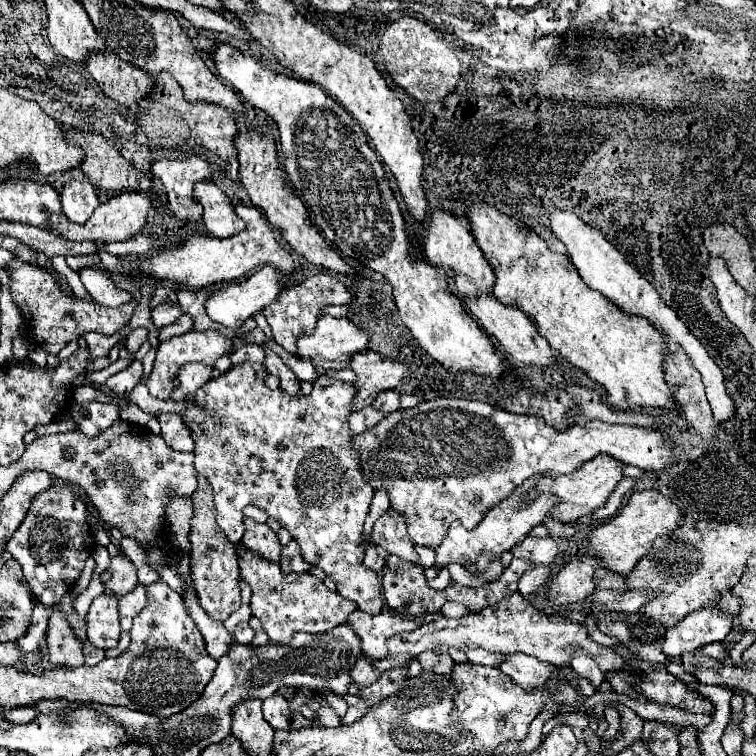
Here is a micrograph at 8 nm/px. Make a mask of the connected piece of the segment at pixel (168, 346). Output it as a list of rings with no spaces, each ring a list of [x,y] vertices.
[[[190,331],[186,335],[174,337],[170,341],[162,341],[156,353],[156,361],[154,361],[154,369],[150,373],[150,379],[146,383],[148,391],[152,397],[156,399],[170,399],[172,391],[174,391],[174,381],[178,379],[178,371],[182,365],[186,363],[204,363],[208,367],[214,367],[214,363],[224,357],[230,355],[234,349],[234,339],[224,337],[220,331]]]

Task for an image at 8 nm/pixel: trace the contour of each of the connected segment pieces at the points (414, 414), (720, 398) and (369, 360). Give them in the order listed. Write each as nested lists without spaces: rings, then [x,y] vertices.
[[[432,399],[412,409],[400,409],[382,419],[376,427],[354,437],[354,449],[362,459],[362,475],[374,489],[388,489],[390,503],[408,525],[408,535],[416,545],[436,549],[444,539],[452,521],[460,521],[466,529],[474,529],[502,499],[506,499],[514,487],[532,475],[544,473],[558,477],[582,467],[588,459],[606,453],[614,459],[636,465],[640,469],[666,469],[678,461],[678,449],[670,447],[670,439],[662,431],[636,427],[636,425],[608,425],[592,421],[586,425],[572,425],[564,431],[556,431],[544,423],[542,417],[508,413],[500,407],[482,401],[468,399]]]
[[[562,209],[550,211],[550,229],[566,245],[570,261],[576,265],[580,277],[584,279],[584,283],[588,287],[592,287],[594,291],[600,291],[604,297],[608,297],[612,303],[616,303],[622,311],[626,311],[630,315],[646,317],[654,327],[658,327],[662,333],[670,335],[672,339],[676,339],[686,349],[686,353],[692,357],[694,367],[702,375],[702,381],[706,387],[706,397],[715,421],[725,423],[728,419],[732,419],[734,417],[734,403],[724,389],[724,375],[718,369],[718,365],[712,361],[712,357],[708,355],[704,345],[678,319],[678,315],[660,299],[660,295],[644,279],[644,275],[638,275],[638,269],[634,269],[634,267],[630,267],[630,263],[626,263],[626,257],[604,237],[604,233],[590,227],[588,223],[584,223],[572,211],[562,211]]]
[[[362,351],[352,355],[350,369],[354,369],[358,395],[354,399],[352,409],[360,411],[376,399],[378,393],[394,389],[400,383],[406,383],[410,379],[410,363],[388,359],[374,351]]]

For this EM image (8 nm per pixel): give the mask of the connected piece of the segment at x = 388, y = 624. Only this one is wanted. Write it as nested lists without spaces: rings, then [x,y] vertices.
[[[354,611],[348,617],[348,623],[362,639],[362,651],[372,659],[382,659],[386,655],[386,643],[394,635],[402,631],[412,631],[414,627],[422,625],[416,619],[402,619],[394,613],[380,613],[380,615],[368,615],[364,611]]]

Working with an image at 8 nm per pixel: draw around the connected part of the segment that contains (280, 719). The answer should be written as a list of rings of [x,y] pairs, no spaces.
[[[274,693],[272,699],[264,699],[262,705],[264,719],[274,727],[274,729],[288,729],[290,727],[290,711],[288,703],[280,693]]]

